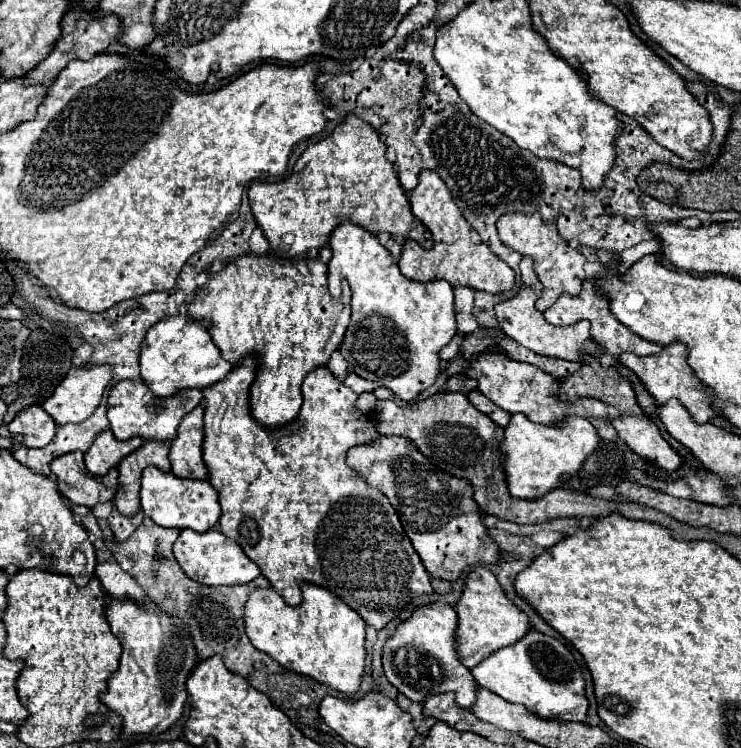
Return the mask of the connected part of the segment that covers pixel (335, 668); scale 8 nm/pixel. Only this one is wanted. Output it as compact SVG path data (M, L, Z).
M304 582L300 606L288 606L272 588L254 588L244 604L244 626L250 642L284 668L306 674L330 688L352 696L360 688L364 672L366 622L332 592Z

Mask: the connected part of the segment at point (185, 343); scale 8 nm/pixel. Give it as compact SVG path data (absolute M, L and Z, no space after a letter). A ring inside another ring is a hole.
M172 316L172 318L162 318L156 326L152 326L146 332L140 354L140 368L142 368L140 376L156 396L172 396L182 388L204 390L206 386L228 376L232 364L222 358L206 326L210 326L208 320Z

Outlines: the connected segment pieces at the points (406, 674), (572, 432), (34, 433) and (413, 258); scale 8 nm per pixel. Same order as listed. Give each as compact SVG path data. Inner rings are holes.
M432 602L416 608L408 620L394 628L394 632L384 642L382 664L386 678L400 694L414 702L422 702L432 694L454 692L456 704L460 708L470 708L474 704L478 684L474 682L472 672L458 660L454 642L454 632L458 626L456 620L458 616L450 604Z
M514 414L504 428L504 440L500 452L504 454L504 474L512 496L534 500L558 486L562 474L574 474L584 460L596 450L598 434L590 420L580 416L568 416L558 424L536 424L524 414Z
M40 406L22 410L6 428L10 434L22 434L22 444L28 448L44 448L56 434L56 422Z
M432 170L420 172L418 186L410 192L410 206L414 216L432 232L434 246L430 250L424 250L422 246L414 246L414 242L408 242L402 248L402 256L398 260L402 274L418 282L430 282L434 278L448 280L452 286L468 286L490 294L500 294L514 288L516 282L514 270L496 254L492 254L490 248L482 242L482 238L476 234L476 230L464 220L460 208L452 200L450 190L436 172Z

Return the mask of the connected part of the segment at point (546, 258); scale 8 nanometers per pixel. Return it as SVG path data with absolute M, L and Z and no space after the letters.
M524 212L504 214L498 218L498 236L506 246L534 260L536 274L544 286L542 296L536 300L536 308L540 312L544 312L550 304L554 304L560 294L568 292L574 296L580 292L582 282L586 280L586 272L584 272L586 258L578 250L568 246L568 242L558 234L558 228L554 222L542 222L540 214L536 212L534 214L524 214Z

